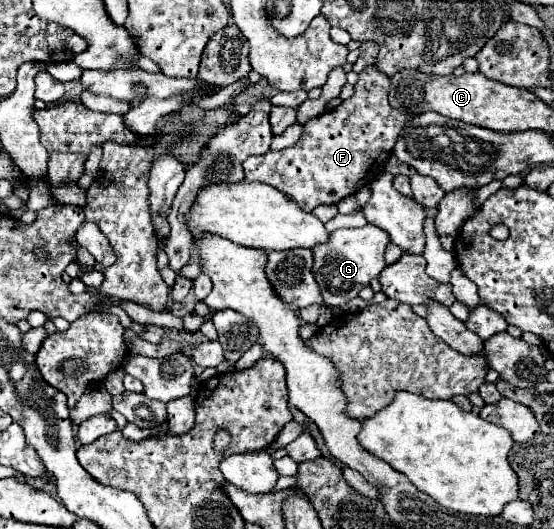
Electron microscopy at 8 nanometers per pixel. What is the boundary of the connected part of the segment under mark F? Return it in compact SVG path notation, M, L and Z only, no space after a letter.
M376 66L360 72L352 98L344 100L330 112L310 118L304 124L300 140L286 150L270 150L264 156L252 156L244 162L248 182L258 180L278 188L294 198L306 212L318 204L338 204L342 198L356 194L384 172L400 130L414 114L398 112L388 102L390 78Z

